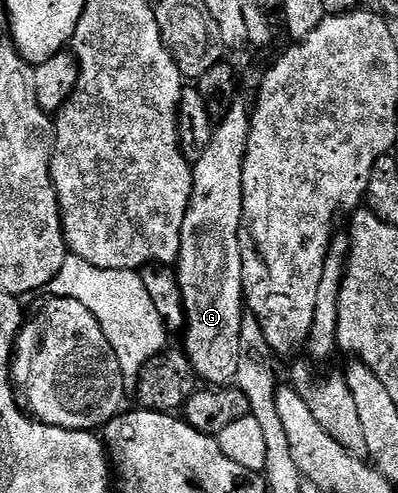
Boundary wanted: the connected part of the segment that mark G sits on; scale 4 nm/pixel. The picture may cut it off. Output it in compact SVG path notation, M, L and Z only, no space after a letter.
M238 97L234 99L231 109L227 113L227 117L223 117L214 126L213 136L211 137L211 145L207 145L207 149L203 153L203 157L199 157L197 163L192 164L193 168L193 192L191 193L191 201L187 209L187 217L183 221L183 233L179 241L179 257L175 264L177 273L177 284L181 287L183 293L183 301L185 302L185 329L183 332L183 350L185 356L191 361L191 365L195 369L198 380L204 381L209 385L229 385L234 382L236 377L236 369L239 360L239 335L240 325L243 323L243 317L246 314L247 304L245 302L245 290L243 289L243 253L241 252L241 232L243 230L243 161L247 153L247 141L251 133L251 114L250 104L243 101L244 98Z

